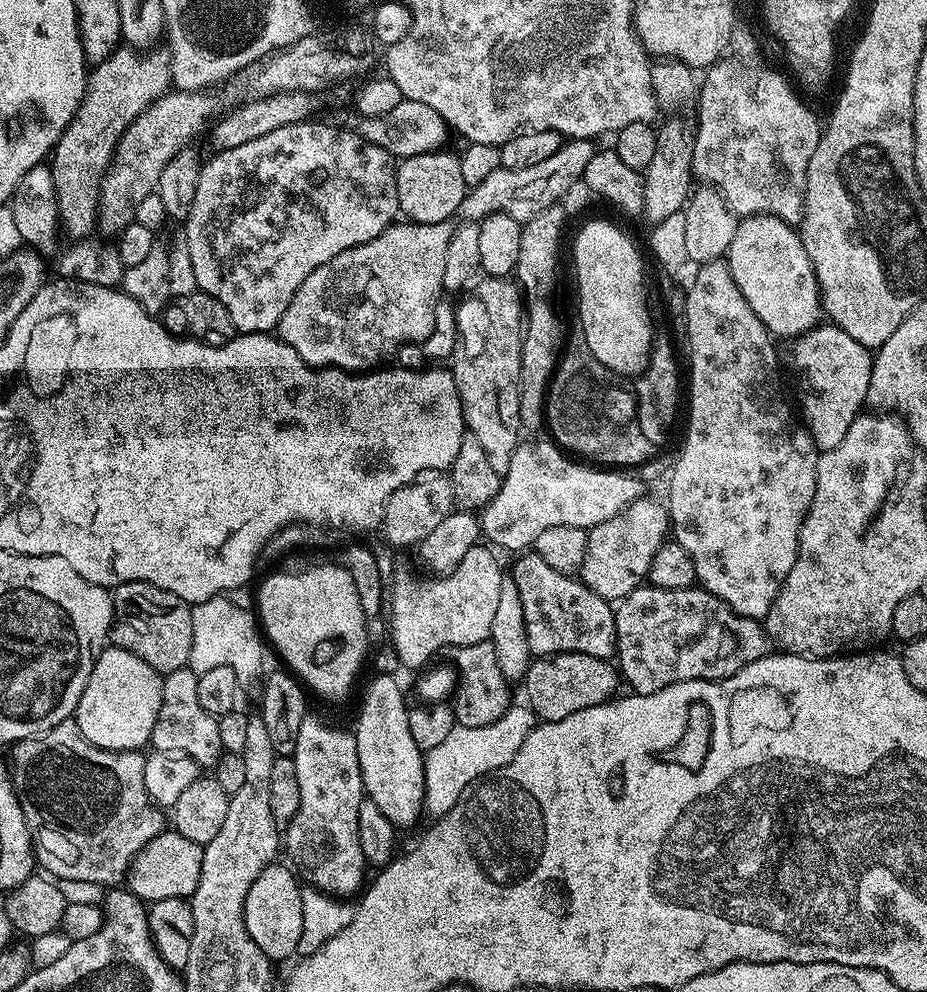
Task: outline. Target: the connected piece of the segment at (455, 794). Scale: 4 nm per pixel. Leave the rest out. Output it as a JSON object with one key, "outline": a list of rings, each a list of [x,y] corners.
{"outline":[[[510,706],[498,722],[490,726],[462,726],[457,724],[439,746],[434,746],[424,757],[424,812],[432,818],[444,816],[458,802],[469,784],[475,784],[482,776],[506,766],[510,758],[522,746],[526,734],[536,727],[538,717],[527,706]]]}

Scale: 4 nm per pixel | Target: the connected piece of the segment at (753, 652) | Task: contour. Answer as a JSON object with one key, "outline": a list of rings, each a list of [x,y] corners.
{"outline":[[[641,586],[619,601],[614,611],[618,671],[638,696],[687,680],[722,681],[770,652],[770,637],[761,621],[730,610],[699,586],[682,590]]]}

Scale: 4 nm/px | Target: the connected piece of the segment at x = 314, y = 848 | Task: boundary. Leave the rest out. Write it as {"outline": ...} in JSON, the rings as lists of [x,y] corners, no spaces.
{"outline":[[[306,714],[302,718],[302,726],[298,726],[298,742],[291,754],[298,774],[300,805],[294,818],[283,829],[282,844],[286,852],[288,848],[289,854],[296,859],[295,867],[302,876],[304,871],[303,879],[311,887],[318,888],[329,896],[352,898],[352,895],[355,897],[366,884],[366,861],[362,854],[362,842],[358,842],[358,806],[365,800],[366,793],[358,762],[356,733],[349,729],[347,732],[344,728],[335,728],[334,725],[312,715]]]}

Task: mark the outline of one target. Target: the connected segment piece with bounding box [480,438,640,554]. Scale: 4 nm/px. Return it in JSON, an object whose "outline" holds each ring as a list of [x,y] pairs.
{"outline":[[[525,439],[517,444],[514,458],[510,458],[510,470],[501,479],[496,498],[490,505],[492,520],[481,519],[480,531],[489,545],[520,554],[531,549],[538,534],[550,530],[550,526],[593,528],[614,518],[638,499],[636,487],[640,480],[632,475],[636,474],[589,466],[565,454],[551,439]]]}

